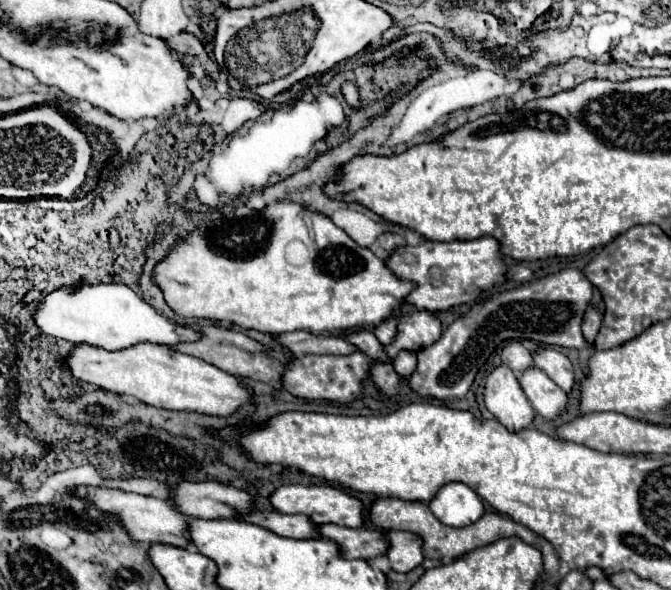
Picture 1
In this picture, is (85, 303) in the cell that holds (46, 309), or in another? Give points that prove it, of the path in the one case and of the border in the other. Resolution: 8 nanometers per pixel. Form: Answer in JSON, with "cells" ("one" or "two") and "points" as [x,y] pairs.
{"cells":"one","points":[[65,307]]}

